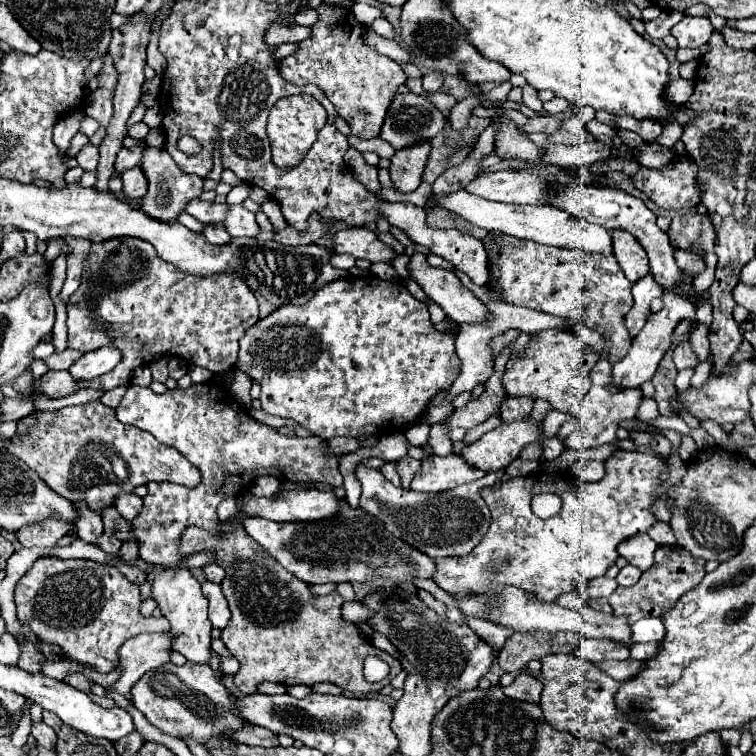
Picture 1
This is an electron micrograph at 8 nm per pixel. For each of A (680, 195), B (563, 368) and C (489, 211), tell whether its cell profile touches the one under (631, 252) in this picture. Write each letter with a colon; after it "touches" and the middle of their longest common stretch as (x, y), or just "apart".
A: apart
B: apart
C: touches (612, 244)

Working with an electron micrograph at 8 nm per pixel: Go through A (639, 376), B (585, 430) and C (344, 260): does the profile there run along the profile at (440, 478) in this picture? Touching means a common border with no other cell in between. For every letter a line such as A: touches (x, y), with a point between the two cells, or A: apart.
A: apart
B: apart
C: apart

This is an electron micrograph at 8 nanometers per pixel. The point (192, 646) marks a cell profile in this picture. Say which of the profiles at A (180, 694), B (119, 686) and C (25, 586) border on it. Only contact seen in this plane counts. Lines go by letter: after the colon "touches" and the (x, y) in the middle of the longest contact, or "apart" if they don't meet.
A: touches (197, 662)
B: touches (170, 641)
C: touches (168, 621)

